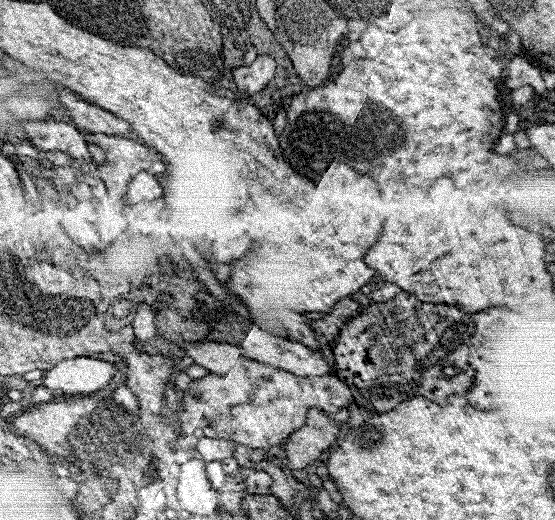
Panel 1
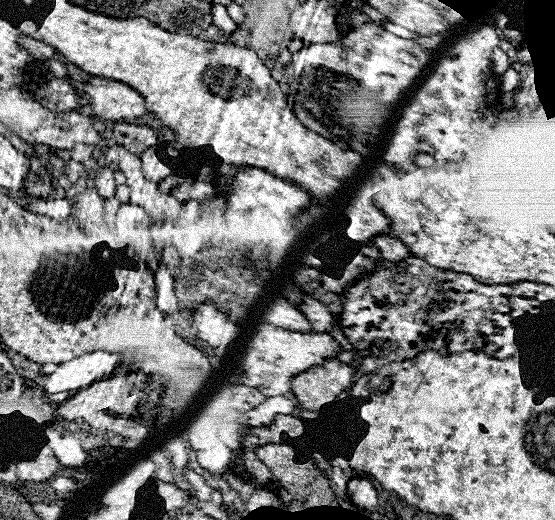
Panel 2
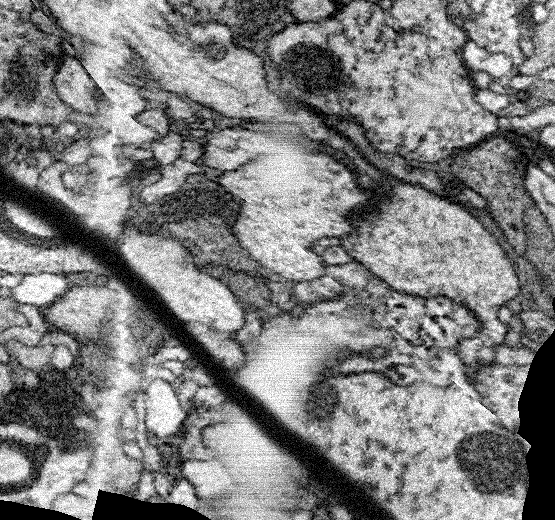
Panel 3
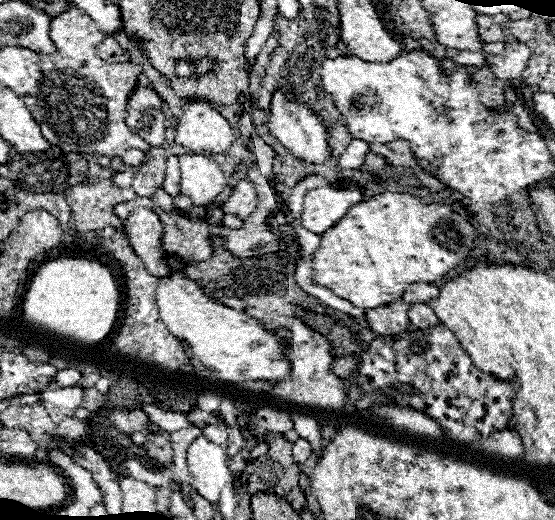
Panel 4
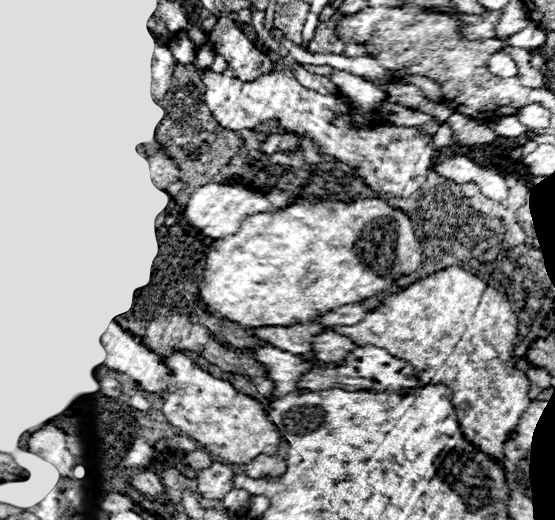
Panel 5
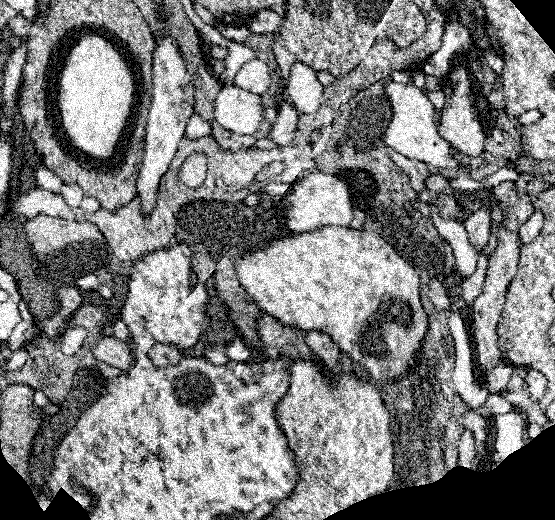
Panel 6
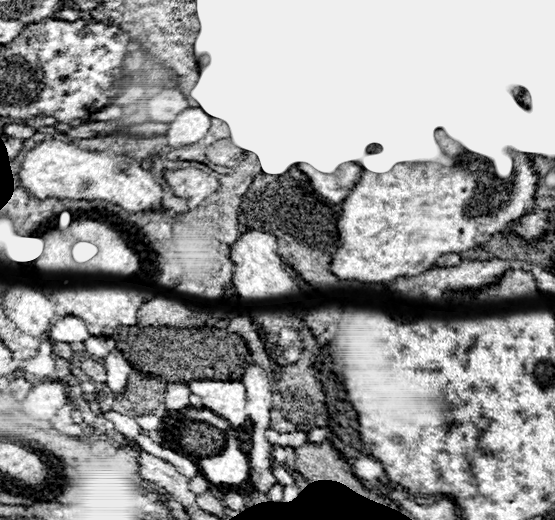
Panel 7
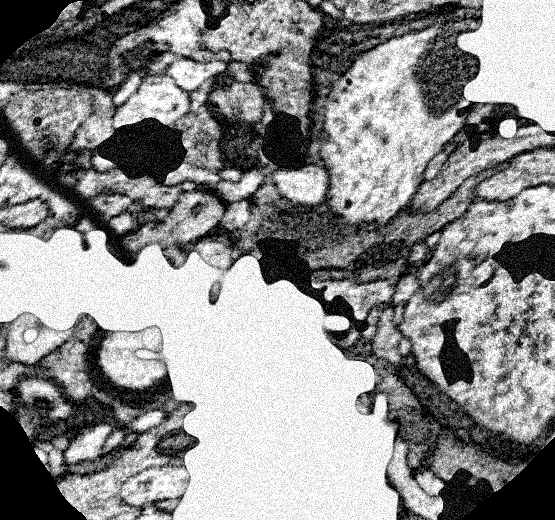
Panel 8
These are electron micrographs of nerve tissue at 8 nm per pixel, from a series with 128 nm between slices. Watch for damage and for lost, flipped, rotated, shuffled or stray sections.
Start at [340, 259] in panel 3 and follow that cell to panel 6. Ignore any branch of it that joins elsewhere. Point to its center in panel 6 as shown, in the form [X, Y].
[177, 462]

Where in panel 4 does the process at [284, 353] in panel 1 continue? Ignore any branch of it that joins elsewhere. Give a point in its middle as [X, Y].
[226, 340]

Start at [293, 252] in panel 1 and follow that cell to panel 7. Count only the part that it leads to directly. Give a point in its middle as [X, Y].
[437, 192]

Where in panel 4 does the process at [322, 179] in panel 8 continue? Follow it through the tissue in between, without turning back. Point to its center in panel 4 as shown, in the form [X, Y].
[323, 207]

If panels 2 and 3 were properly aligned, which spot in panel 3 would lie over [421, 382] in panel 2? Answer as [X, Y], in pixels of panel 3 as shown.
[364, 408]

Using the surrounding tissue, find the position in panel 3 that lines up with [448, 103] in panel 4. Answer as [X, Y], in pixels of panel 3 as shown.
[379, 58]

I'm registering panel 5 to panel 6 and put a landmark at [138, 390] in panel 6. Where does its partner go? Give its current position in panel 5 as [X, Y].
[294, 488]

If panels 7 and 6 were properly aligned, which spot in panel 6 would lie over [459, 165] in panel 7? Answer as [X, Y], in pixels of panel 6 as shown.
[406, 318]

